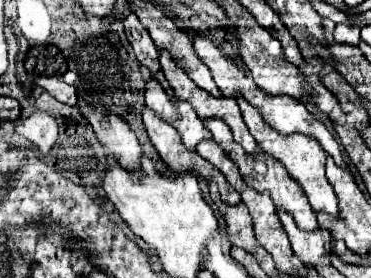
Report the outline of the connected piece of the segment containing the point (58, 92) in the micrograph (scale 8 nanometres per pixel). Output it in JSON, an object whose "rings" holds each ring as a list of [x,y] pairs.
{"rings":[[[61,75],[37,77],[33,83],[39,85],[39,87],[43,87],[47,93],[51,93],[61,103],[67,103],[67,105],[75,105],[77,103],[77,91],[75,91],[75,87],[73,85],[67,85]]]}

